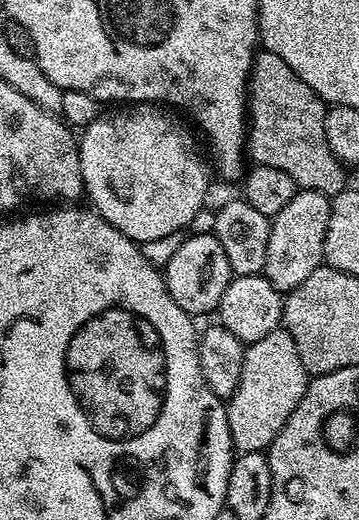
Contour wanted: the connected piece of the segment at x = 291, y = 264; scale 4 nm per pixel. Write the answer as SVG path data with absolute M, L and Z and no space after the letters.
M309 190L295 191L292 202L280 210L280 214L272 217L268 234L268 258L264 273L268 282L280 293L288 293L312 270L323 267L324 234L328 234L328 214L330 213L330 197L322 192Z

